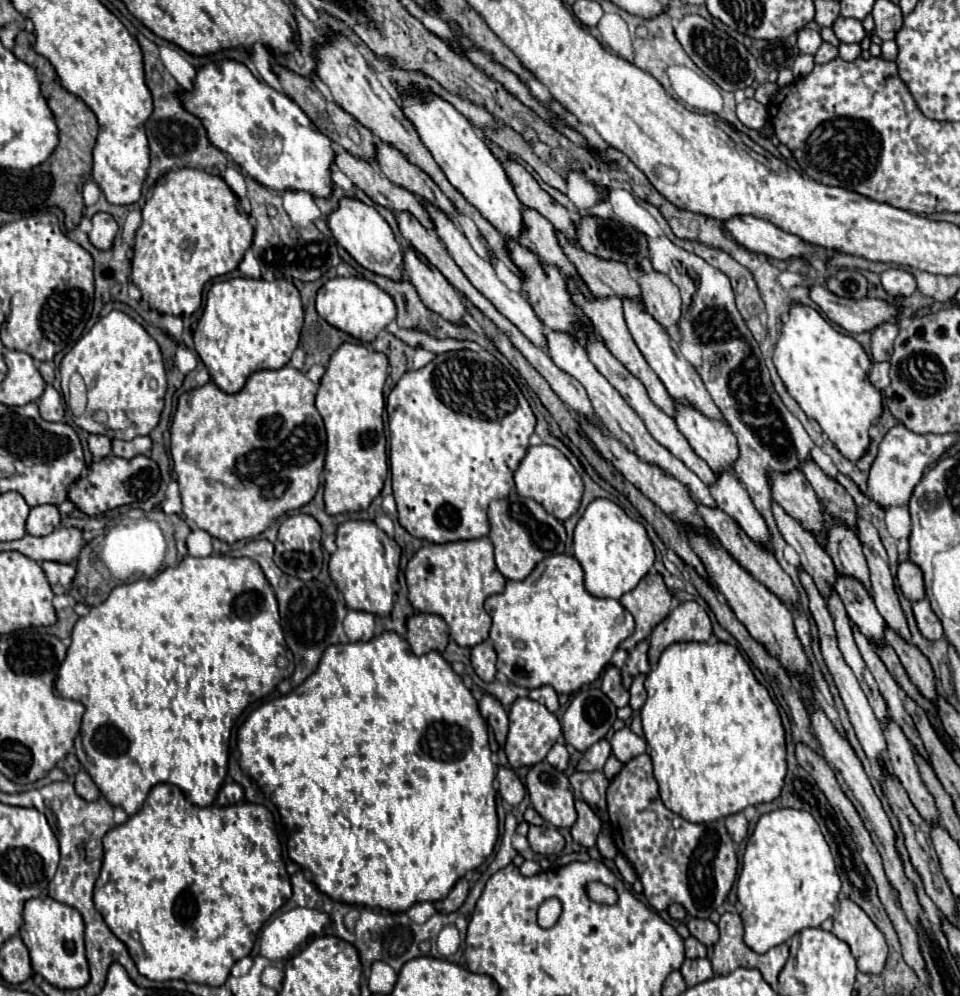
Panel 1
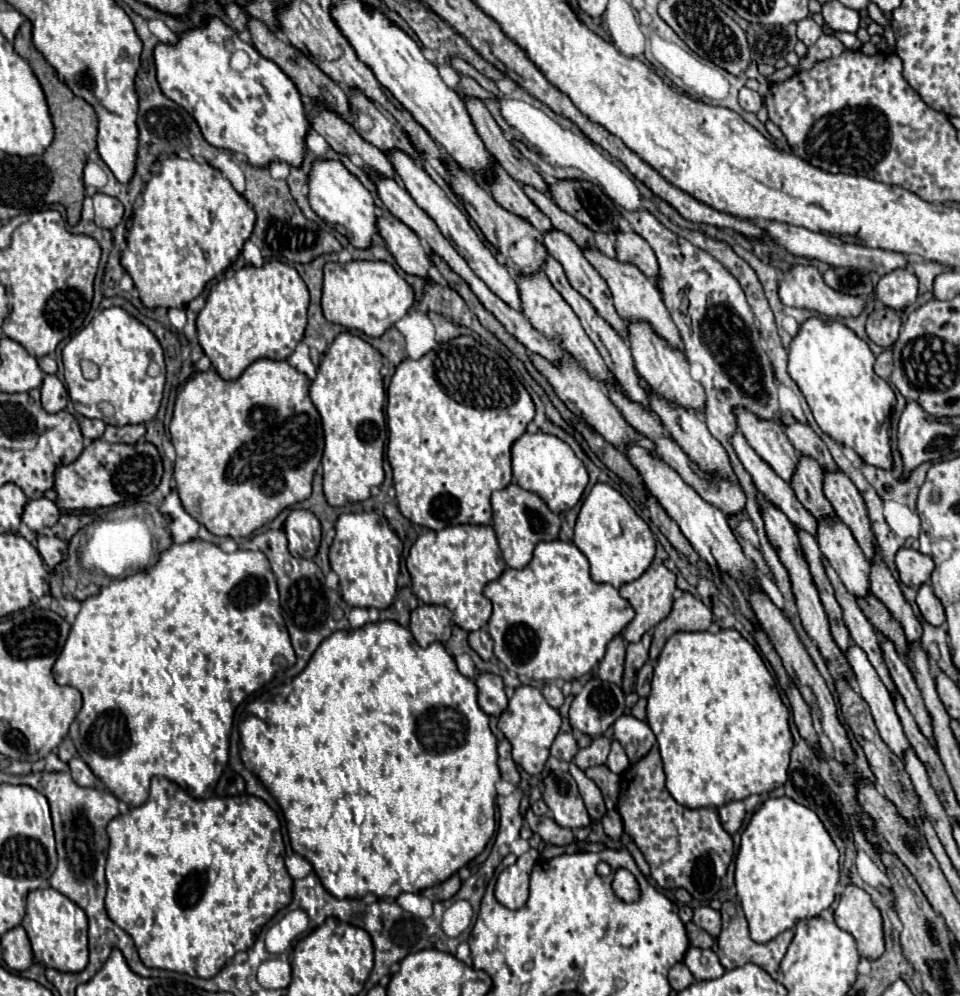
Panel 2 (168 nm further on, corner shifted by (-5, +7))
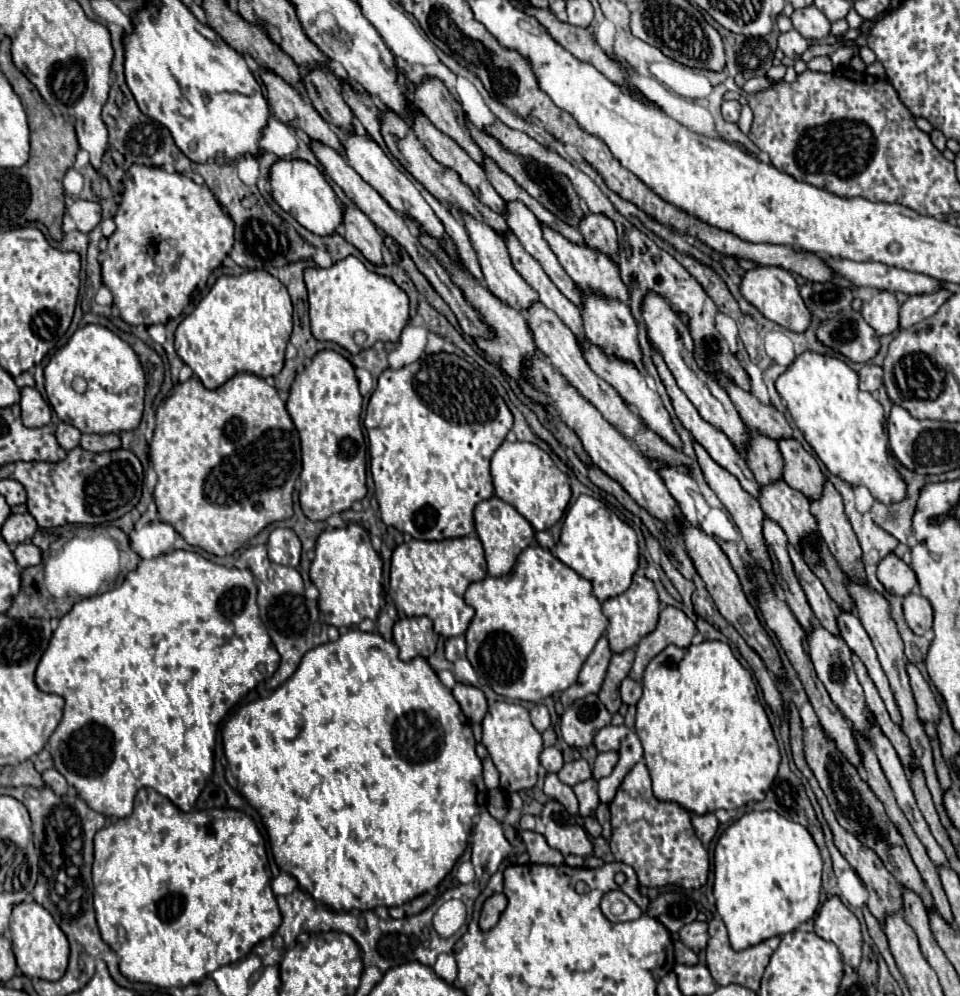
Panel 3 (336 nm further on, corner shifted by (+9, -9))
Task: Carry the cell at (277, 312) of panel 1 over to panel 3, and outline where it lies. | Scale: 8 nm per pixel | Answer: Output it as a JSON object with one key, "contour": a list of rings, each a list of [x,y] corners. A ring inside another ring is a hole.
{"contour":[[[248,270],[240,276],[220,276],[208,296],[176,328],[176,352],[194,370],[200,382],[214,390],[238,372],[250,372],[260,378],[276,376],[284,366],[284,350],[293,329],[293,306],[286,286],[266,270]]]}

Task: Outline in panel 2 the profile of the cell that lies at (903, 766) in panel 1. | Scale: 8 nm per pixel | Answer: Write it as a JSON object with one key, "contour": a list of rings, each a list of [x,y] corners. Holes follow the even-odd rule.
{"contour":[[[850,646],[846,652],[846,658],[856,674],[858,692],[868,702],[870,712],[874,716],[876,728],[882,736],[882,740],[888,744],[888,748],[902,760],[906,750],[910,750],[910,742],[904,734],[904,728],[900,724],[900,718],[894,710],[894,700],[882,680],[878,678],[874,666],[864,656],[864,650],[858,646]]]}

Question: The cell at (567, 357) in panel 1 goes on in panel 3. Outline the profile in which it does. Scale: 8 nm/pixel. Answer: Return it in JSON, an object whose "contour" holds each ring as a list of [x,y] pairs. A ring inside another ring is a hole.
{"contour":[[[460,212],[460,218],[464,220],[464,226],[468,230],[468,236],[470,236],[470,242],[472,242],[472,248],[478,256],[478,262],[482,266],[482,272],[484,272],[484,278],[486,278],[486,286],[490,292],[494,292],[502,302],[510,304],[512,308],[520,308],[520,310],[526,310],[532,302],[538,300],[538,294],[526,284],[526,280],[522,280],[522,276],[512,268],[512,262],[510,262],[510,254],[506,250],[506,244],[504,240],[498,236],[498,232],[494,232],[488,224],[482,224],[478,220],[474,220],[468,212]]]}

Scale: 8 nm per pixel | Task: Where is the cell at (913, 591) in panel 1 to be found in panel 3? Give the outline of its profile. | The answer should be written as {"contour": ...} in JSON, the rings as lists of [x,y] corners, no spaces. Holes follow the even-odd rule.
{"contour":[[[894,552],[886,554],[878,564],[878,580],[884,584],[884,588],[890,594],[906,596],[916,586],[916,574],[914,570],[902,562]]]}

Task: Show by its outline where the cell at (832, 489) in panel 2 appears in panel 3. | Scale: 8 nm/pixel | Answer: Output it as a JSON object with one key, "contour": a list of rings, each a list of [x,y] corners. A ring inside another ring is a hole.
{"contour":[[[794,438],[778,440],[778,448],[784,462],[782,468],[784,482],[800,490],[808,498],[818,498],[824,486],[824,474],[820,472],[818,462]]]}

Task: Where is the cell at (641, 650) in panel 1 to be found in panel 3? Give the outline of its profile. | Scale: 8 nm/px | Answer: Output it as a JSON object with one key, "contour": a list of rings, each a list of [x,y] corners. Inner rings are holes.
{"contour":[[[626,650],[626,652],[620,652],[620,654],[614,654],[612,660],[610,660],[610,666],[608,666],[608,674],[606,674],[606,680],[598,692],[598,698],[602,700],[602,704],[610,710],[610,712],[616,712],[620,708],[620,700],[618,698],[612,698],[614,694],[618,694],[618,688],[620,688],[620,682],[628,676],[630,668],[632,668],[632,662],[634,662],[634,650]]]}

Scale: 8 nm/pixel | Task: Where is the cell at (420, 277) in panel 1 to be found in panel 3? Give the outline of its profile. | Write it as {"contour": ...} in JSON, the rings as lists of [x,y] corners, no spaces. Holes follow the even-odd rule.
{"contour":[[[356,206],[344,208],[342,232],[344,238],[364,254],[366,260],[370,260],[372,264],[382,264],[382,234],[372,224],[372,220]]]}

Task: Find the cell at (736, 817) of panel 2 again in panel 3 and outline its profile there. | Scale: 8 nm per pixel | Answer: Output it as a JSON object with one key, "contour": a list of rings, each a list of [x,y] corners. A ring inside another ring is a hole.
{"contour":[[[690,814],[692,818],[692,824],[696,828],[696,836],[702,840],[704,846],[710,844],[710,840],[714,838],[716,830],[718,830],[718,820],[714,814],[704,814],[704,816],[698,816],[698,814]]]}

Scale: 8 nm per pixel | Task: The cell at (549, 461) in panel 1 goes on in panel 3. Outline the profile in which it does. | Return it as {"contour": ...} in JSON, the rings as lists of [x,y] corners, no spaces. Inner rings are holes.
{"contour":[[[504,440],[490,460],[490,472],[494,482],[494,494],[512,504],[534,530],[552,528],[566,512],[570,502],[568,476],[558,470],[554,460],[536,444],[530,442],[508,442]]]}

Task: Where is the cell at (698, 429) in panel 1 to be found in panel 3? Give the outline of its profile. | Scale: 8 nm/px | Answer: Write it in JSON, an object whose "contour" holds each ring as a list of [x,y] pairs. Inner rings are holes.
{"contour":[[[580,290],[580,296],[582,296],[580,312],[582,312],[582,320],[584,320],[586,338],[590,342],[598,344],[600,348],[604,348],[608,354],[630,360],[638,368],[642,368],[640,346],[638,346],[638,338],[636,338],[636,320],[632,318],[628,304],[622,304],[620,300],[602,300],[602,296],[594,296],[594,292]]]}

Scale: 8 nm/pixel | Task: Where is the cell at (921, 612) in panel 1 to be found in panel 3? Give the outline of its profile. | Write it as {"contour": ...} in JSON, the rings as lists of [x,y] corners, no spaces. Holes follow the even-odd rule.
{"contour":[[[910,592],[904,596],[904,618],[910,630],[918,636],[922,636],[926,630],[932,628],[932,606],[930,602],[918,594]]]}

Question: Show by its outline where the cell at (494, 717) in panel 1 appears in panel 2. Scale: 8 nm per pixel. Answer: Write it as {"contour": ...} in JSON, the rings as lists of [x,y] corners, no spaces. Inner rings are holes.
{"contour":[[[480,674],[476,680],[478,704],[488,716],[500,716],[508,708],[508,698],[504,694],[502,678],[496,674]]]}

